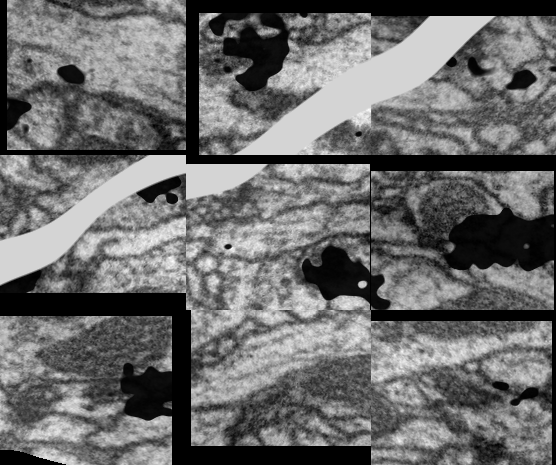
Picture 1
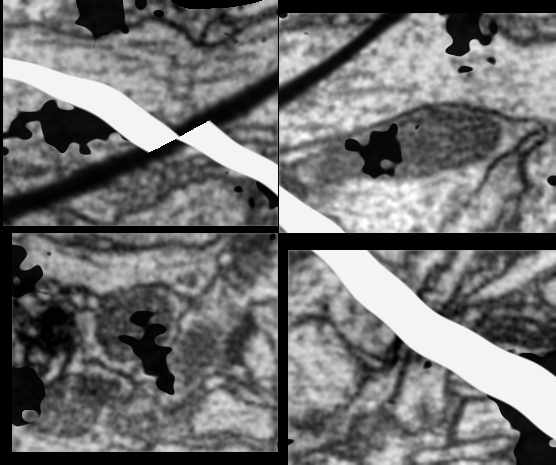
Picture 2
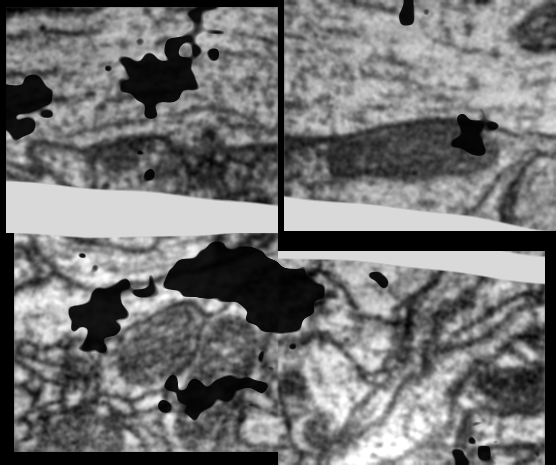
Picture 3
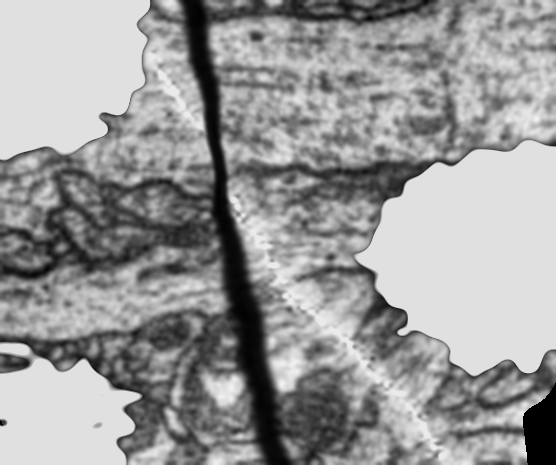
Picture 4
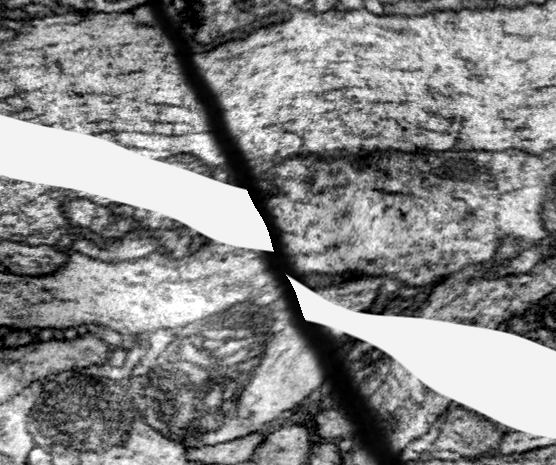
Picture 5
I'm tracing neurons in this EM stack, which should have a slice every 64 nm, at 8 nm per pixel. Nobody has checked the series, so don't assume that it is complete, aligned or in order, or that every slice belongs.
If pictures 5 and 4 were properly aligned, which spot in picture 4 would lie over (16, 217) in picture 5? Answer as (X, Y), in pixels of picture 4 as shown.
(22, 197)

